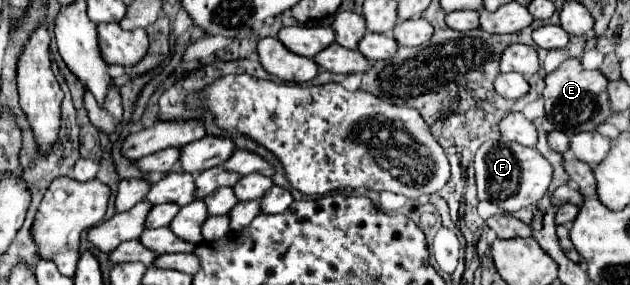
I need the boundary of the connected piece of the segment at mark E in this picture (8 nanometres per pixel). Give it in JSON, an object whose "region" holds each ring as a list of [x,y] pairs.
{"region":[[[570,58],[562,62],[554,72],[546,74],[544,82],[546,82],[546,88],[542,92],[542,98],[544,98],[546,118],[554,124],[556,130],[564,134],[586,132],[586,130],[592,132],[596,130],[598,124],[610,118],[610,102],[606,92],[608,80],[602,76],[602,72],[584,70],[576,58]]]}

